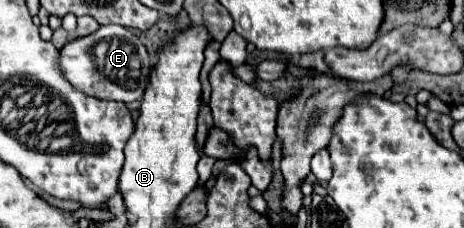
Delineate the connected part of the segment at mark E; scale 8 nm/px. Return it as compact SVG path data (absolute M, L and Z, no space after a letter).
M101 25L91 35L71 39L59 53L63 77L77 91L99 99L113 99L123 103L141 99L153 69L145 45L135 33L121 25Z

